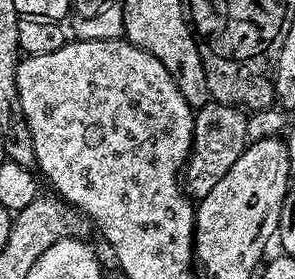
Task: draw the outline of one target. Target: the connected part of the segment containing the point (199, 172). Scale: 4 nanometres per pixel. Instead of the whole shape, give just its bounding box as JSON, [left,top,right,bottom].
[184,99,248,198]

